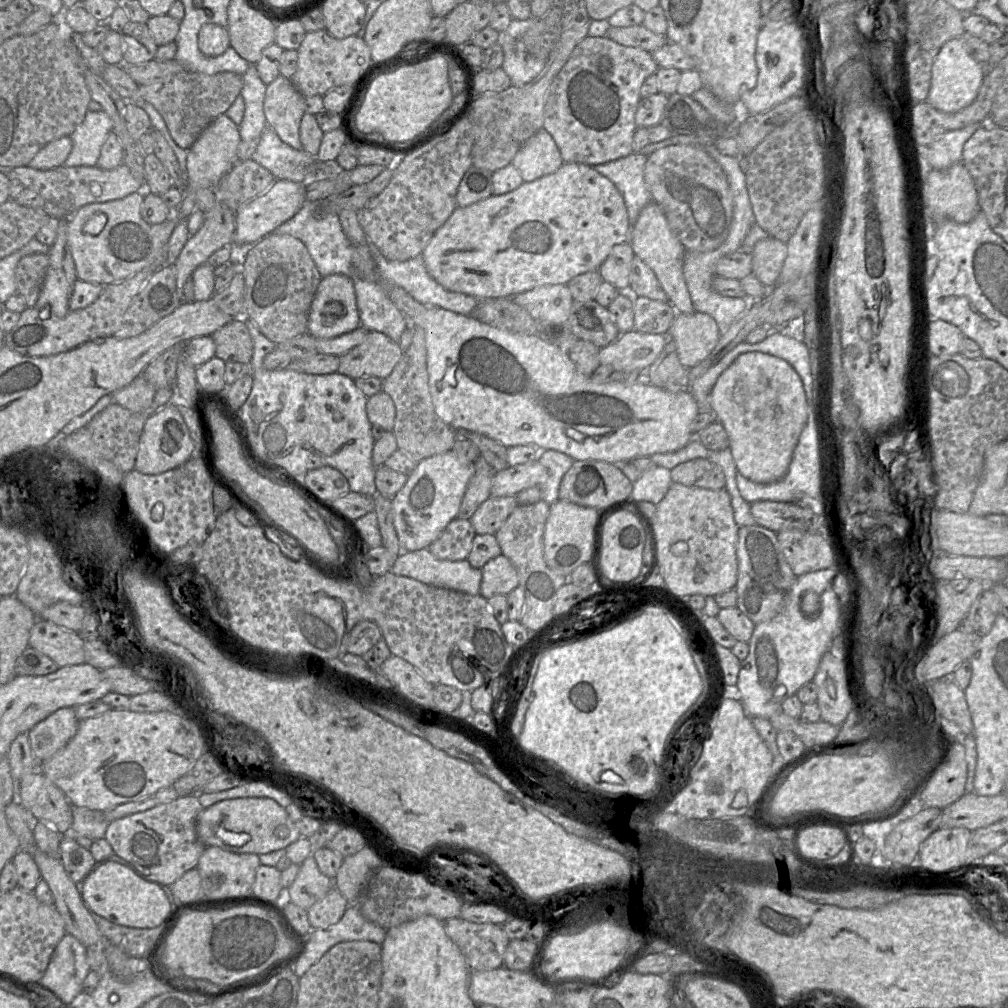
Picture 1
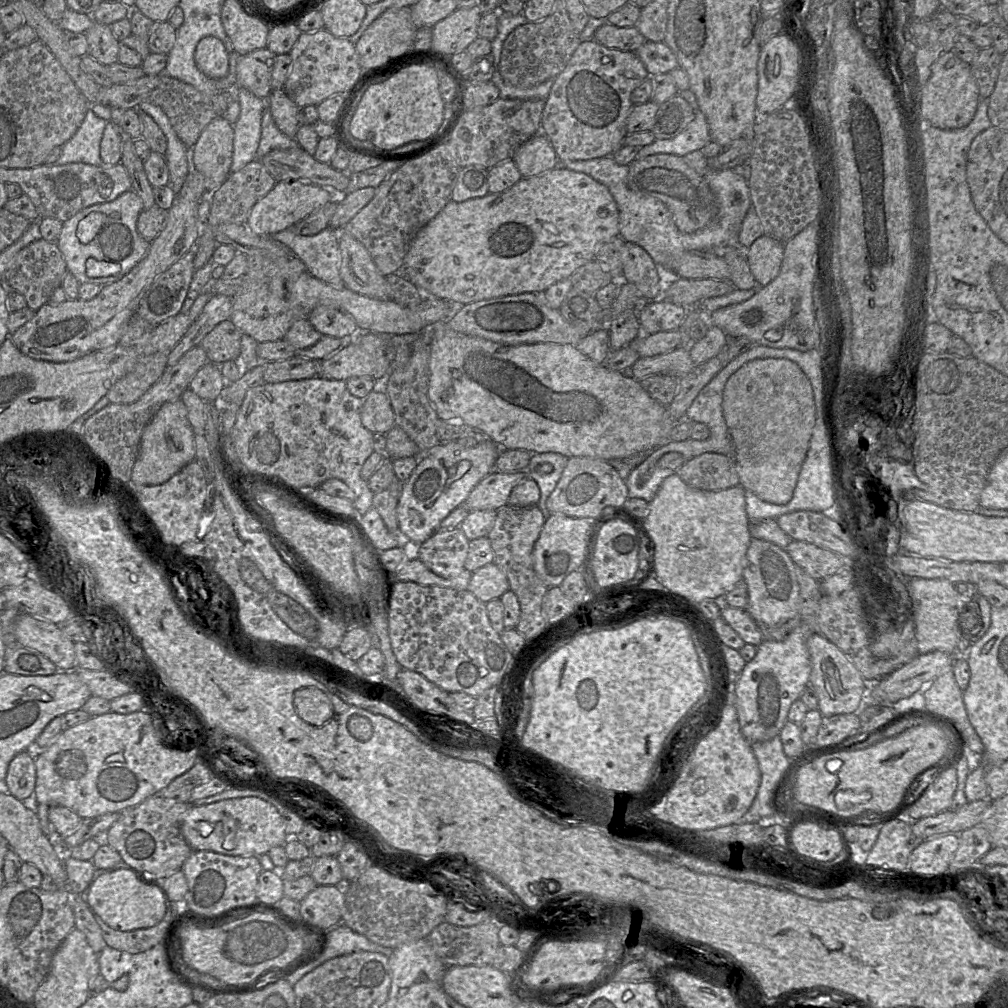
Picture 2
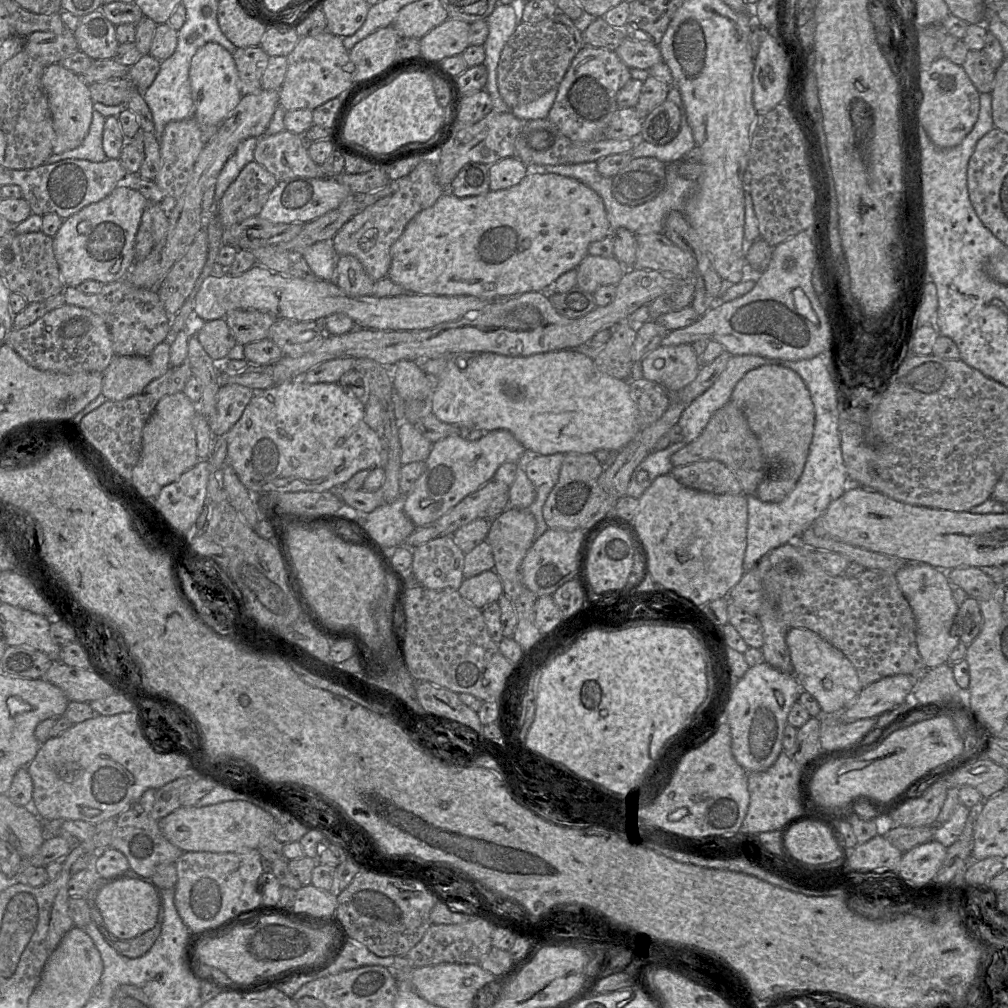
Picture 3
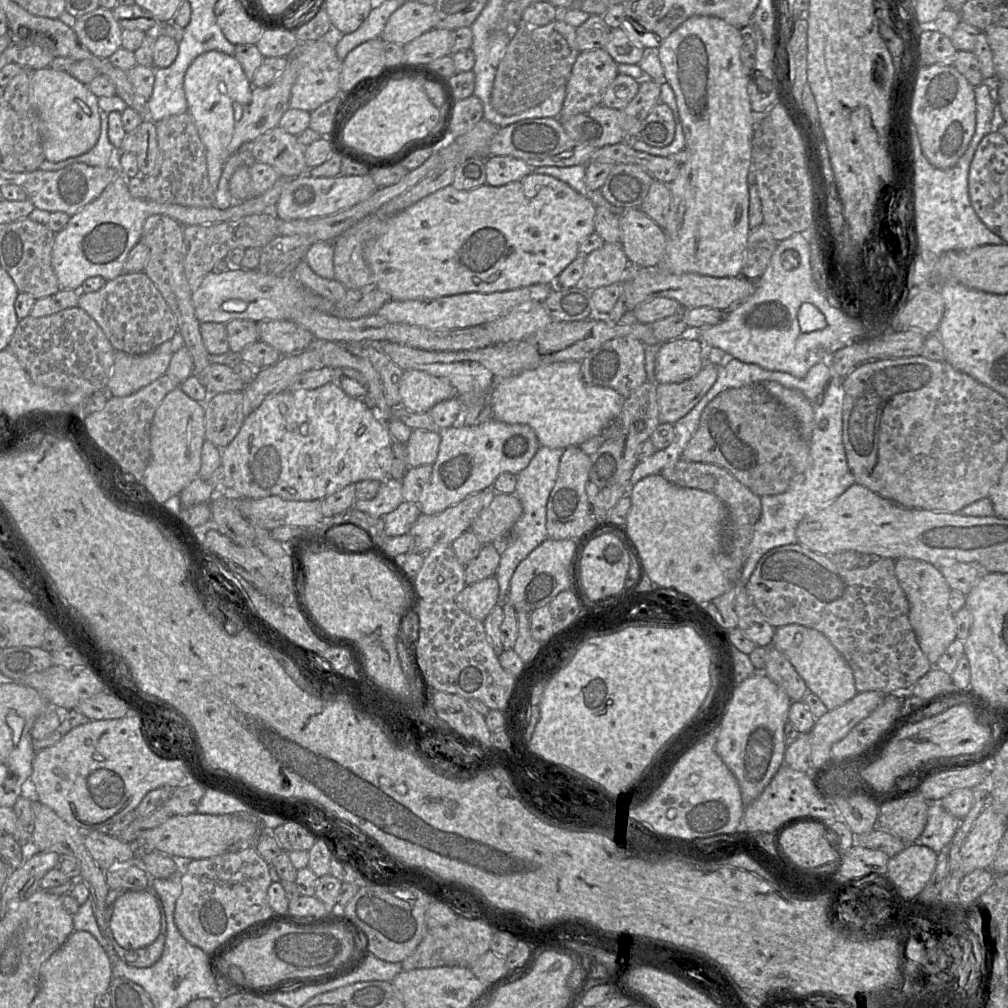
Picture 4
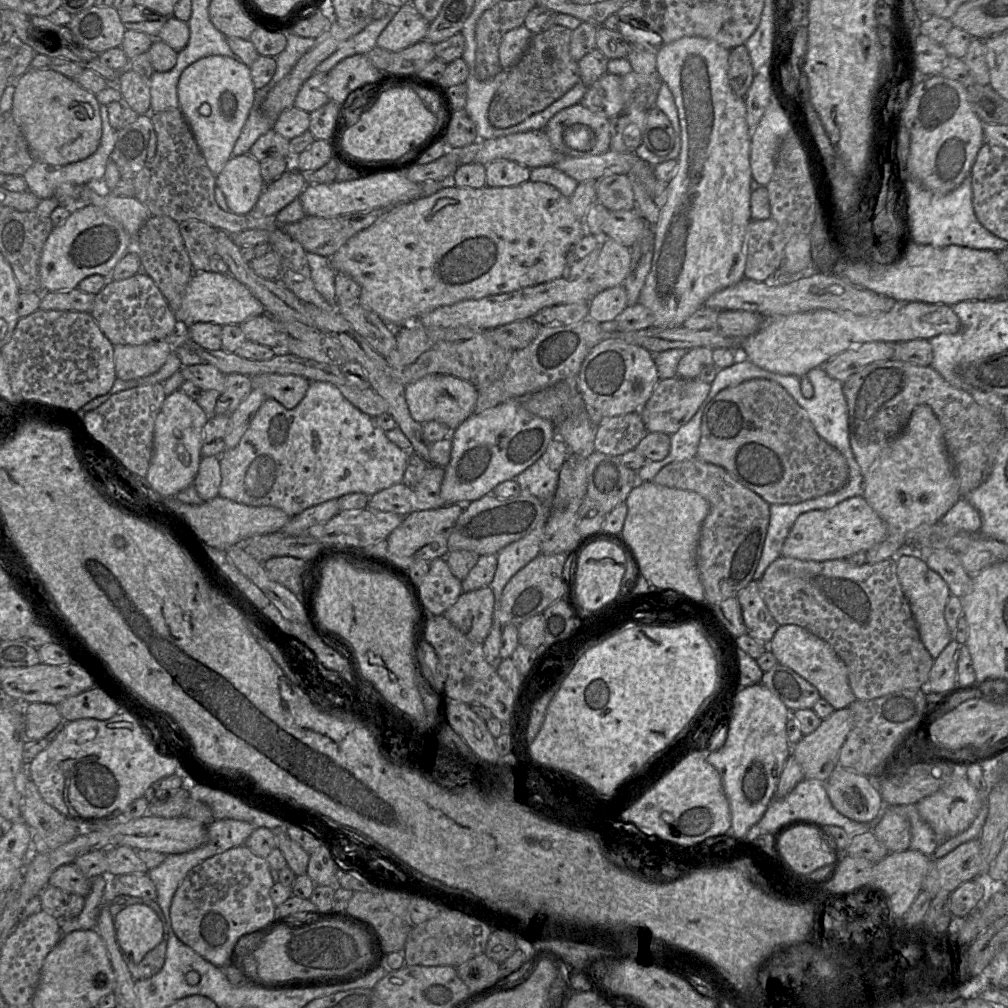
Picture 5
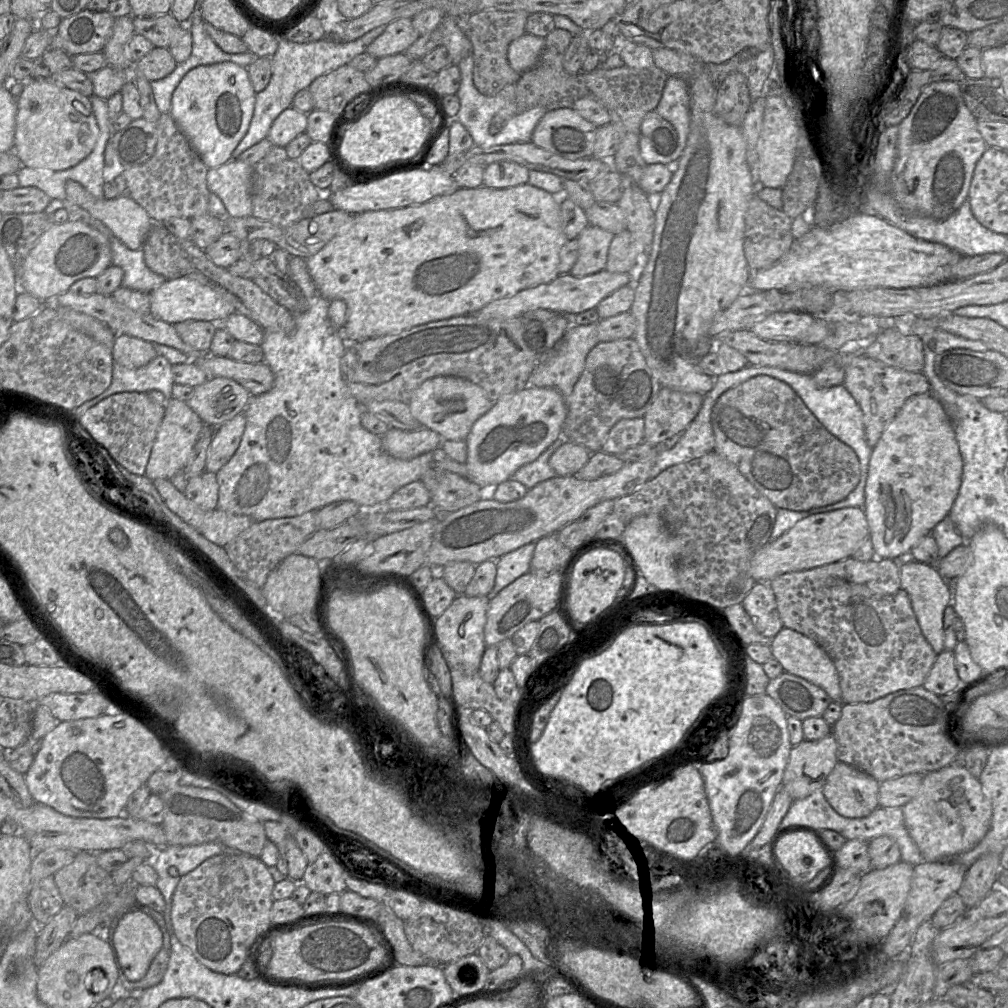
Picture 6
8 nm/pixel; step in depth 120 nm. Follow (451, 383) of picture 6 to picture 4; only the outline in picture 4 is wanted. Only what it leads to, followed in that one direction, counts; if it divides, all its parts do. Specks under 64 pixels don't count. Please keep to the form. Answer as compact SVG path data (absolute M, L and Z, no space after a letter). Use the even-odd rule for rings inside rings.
M406 370L402 374L399 395L405 409L424 413L437 403L456 397L457 392L447 378L419 370Z

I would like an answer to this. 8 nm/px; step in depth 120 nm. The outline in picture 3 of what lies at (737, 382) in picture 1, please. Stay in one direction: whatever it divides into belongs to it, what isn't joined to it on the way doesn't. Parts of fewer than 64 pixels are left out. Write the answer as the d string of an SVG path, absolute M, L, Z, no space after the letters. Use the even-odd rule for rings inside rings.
M763 365L747 372L736 384L730 401L744 413L772 465L772 473L763 480L755 495L766 503L783 501L795 488L809 455L815 429L815 407L803 379L790 368Z

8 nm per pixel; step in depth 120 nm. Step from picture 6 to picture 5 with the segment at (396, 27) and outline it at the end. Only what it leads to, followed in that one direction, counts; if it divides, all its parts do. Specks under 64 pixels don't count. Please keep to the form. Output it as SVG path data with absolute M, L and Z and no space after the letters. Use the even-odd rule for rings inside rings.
M408 3L396 10L396 14L377 38L377 46L398 52L426 37L429 22Z

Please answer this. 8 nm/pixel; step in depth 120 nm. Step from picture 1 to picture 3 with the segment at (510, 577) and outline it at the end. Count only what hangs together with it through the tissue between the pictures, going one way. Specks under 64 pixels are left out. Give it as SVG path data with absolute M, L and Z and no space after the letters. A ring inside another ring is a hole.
M491 569L473 577L464 578L457 591L469 603L483 609L498 601L503 594L503 584L499 575Z

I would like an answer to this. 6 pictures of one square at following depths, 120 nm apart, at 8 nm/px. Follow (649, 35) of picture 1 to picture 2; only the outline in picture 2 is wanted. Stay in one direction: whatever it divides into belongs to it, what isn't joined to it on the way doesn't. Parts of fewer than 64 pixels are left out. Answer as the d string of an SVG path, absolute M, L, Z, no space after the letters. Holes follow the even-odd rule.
M605 23L599 27L593 39L607 48L635 52L647 40L633 27L616 27Z

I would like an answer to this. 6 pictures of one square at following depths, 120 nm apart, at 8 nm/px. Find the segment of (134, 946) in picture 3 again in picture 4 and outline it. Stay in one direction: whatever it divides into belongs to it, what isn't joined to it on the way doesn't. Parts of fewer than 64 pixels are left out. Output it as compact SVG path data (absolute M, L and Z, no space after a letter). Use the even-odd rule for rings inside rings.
M163 914L163 920L161 920L161 930L159 936L153 943L146 947L137 950L126 950L122 948L115 941L109 927L106 928L105 936L110 940L116 954L129 966L137 968L147 968L154 965L161 958L166 940L166 931L166 916L165 914Z

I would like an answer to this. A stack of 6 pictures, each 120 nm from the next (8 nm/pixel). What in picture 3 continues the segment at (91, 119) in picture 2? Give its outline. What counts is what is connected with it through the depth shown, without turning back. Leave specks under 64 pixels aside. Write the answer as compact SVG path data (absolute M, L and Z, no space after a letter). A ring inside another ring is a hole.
M93 110L92 120L87 136L76 148L61 154L51 154L44 164L53 164L66 159L80 159L90 162L103 162L107 160L103 150L103 130L106 118Z

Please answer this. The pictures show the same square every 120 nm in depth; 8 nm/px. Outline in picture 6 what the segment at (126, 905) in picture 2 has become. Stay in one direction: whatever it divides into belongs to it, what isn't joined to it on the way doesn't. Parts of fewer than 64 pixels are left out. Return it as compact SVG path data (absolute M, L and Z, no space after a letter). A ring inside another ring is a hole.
M129 910L119 919L113 933L121 973L130 981L142 979L162 949L159 926L144 912Z

